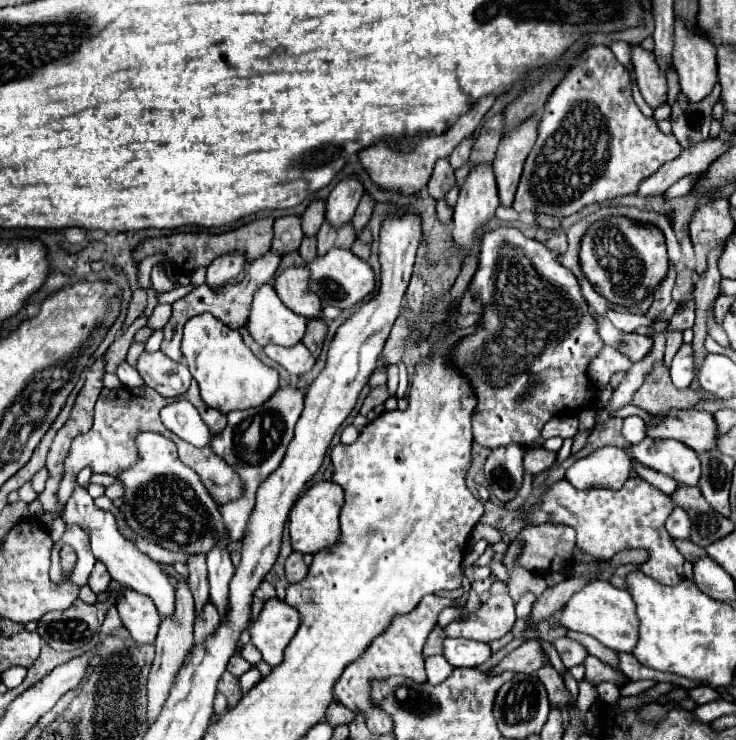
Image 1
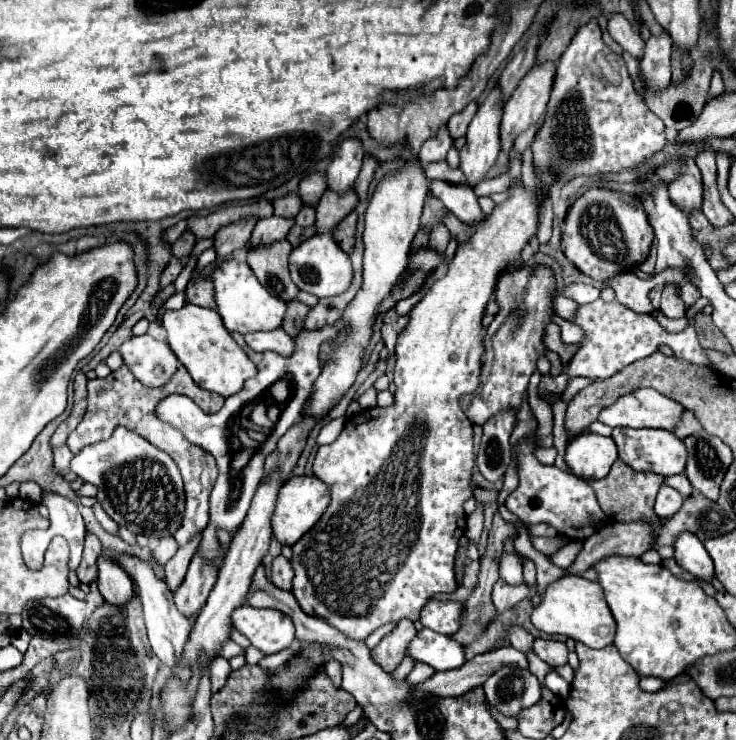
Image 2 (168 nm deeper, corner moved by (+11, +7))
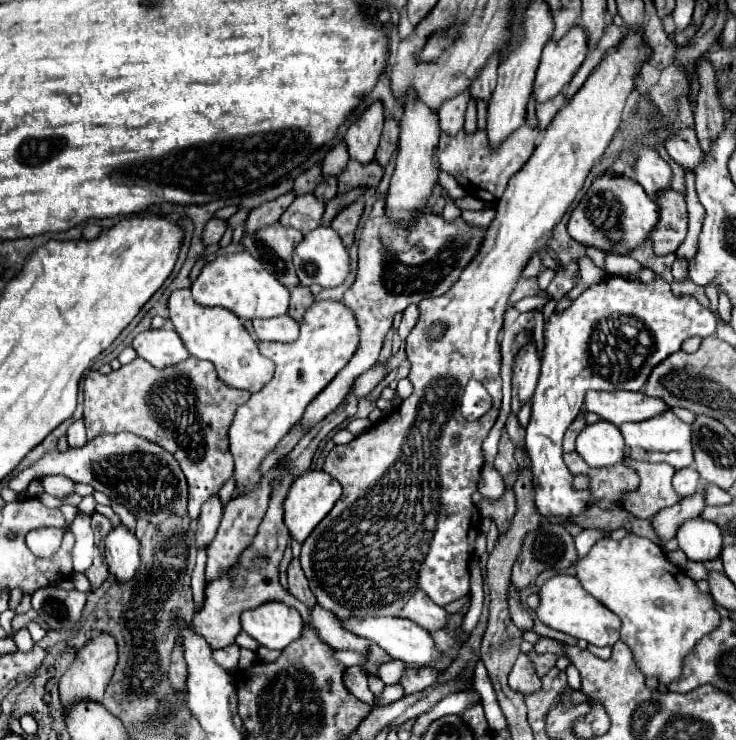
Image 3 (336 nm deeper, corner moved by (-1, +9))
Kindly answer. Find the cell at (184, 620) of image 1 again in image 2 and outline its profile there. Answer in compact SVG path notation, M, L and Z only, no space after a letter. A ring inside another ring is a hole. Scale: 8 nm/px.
M196 534L196 538L192 538L192 542L178 548L178 552L166 562L166 582L168 582L170 590L176 590L180 586L180 582L184 580L188 564L192 560L198 544L200 544L200 534Z

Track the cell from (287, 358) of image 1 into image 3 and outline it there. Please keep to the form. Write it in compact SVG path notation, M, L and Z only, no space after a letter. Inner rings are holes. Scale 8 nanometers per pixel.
M276 316L272 320L254 320L254 334L258 340L272 342L294 342L298 338L298 322L286 316Z

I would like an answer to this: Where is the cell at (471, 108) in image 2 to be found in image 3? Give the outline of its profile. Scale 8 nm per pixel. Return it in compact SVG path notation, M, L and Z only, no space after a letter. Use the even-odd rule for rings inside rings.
M494 56L486 68L480 72L480 76L474 80L472 88L470 88L470 96L474 98L474 102L488 102L492 98L492 92L496 88L496 68L498 68L498 56Z

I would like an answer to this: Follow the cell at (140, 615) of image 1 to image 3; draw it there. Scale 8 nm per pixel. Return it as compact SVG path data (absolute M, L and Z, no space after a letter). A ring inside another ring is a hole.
M116 526L106 536L104 556L108 562L108 570L116 582L128 582L138 572L140 568L138 548L140 548L138 538L132 532L128 532L126 526Z

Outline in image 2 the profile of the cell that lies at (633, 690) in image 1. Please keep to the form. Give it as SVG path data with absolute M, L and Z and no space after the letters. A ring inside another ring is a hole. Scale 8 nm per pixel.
M649 676L640 678L639 685L643 691L653 693L660 690L665 685L665 682L659 678Z

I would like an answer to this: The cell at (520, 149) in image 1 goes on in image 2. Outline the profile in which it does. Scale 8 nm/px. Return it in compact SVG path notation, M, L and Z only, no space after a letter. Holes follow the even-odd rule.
M554 62L534 64L520 80L518 88L504 104L502 118L502 150L508 152L514 140L532 124L536 124L548 106L548 94L552 92L552 78L556 74Z

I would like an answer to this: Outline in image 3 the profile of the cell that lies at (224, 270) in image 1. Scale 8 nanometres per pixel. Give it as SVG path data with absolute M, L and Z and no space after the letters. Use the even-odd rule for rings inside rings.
M288 192L288 194L284 194L284 196L280 196L272 202L264 202L258 208L254 208L246 218L244 234L250 234L250 232L256 232L260 228L266 228L266 226L274 224L282 216L282 212L292 204L294 198L296 198L294 192Z

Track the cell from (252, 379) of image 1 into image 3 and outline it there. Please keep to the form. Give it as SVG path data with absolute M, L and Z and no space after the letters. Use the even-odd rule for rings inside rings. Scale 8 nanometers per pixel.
M190 290L172 292L168 308L170 308L170 320L174 322L174 328L182 338L184 346L188 348L190 356L198 360L210 360L216 366L218 378L226 386L248 390L254 394L272 380L274 364L258 352L258 344L246 332L240 318L234 316L230 310L220 306L216 308L200 306L190 298Z

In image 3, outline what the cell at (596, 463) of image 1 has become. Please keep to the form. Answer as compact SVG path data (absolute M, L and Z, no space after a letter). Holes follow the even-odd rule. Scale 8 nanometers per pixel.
M600 420L578 434L576 452L592 468L614 466L624 460L624 438L614 424Z

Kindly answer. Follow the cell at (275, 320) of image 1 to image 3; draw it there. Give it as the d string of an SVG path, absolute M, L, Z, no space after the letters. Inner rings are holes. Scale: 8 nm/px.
M246 250L220 254L216 260L208 262L196 282L190 288L192 298L200 306L222 306L232 310L240 320L274 318L284 316L290 306L290 292L284 288L258 260L254 260Z

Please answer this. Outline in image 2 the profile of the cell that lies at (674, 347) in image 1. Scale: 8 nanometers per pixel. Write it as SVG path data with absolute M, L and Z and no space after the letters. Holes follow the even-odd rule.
M666 284L662 290L662 304L660 304L660 312L666 318L682 318L686 314L686 304L680 300L678 296L678 286L674 284Z

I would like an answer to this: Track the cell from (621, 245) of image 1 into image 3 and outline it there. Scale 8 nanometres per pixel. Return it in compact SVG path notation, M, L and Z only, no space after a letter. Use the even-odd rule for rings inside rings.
M602 174L592 182L590 190L574 208L568 222L568 234L582 246L592 246L606 254L626 256L648 240L650 232L658 224L658 218L658 204L652 198L648 198L648 194L644 192L644 188L640 188L638 182L626 176Z

